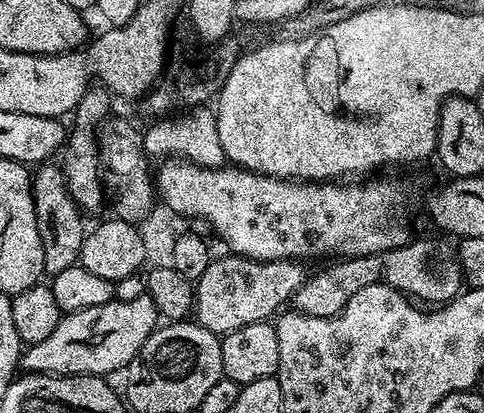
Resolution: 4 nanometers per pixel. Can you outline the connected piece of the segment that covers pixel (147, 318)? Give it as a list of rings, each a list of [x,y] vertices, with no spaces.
[[[143,295],[136,299],[119,301],[117,299],[104,303],[100,307],[84,307],[75,313],[67,313],[56,323],[52,335],[44,339],[44,343],[27,345],[22,350],[21,368],[27,373],[51,373],[54,377],[71,377],[88,373],[91,375],[111,375],[117,371],[125,370],[144,347],[144,343],[159,328],[160,314],[156,303],[148,295]]]

